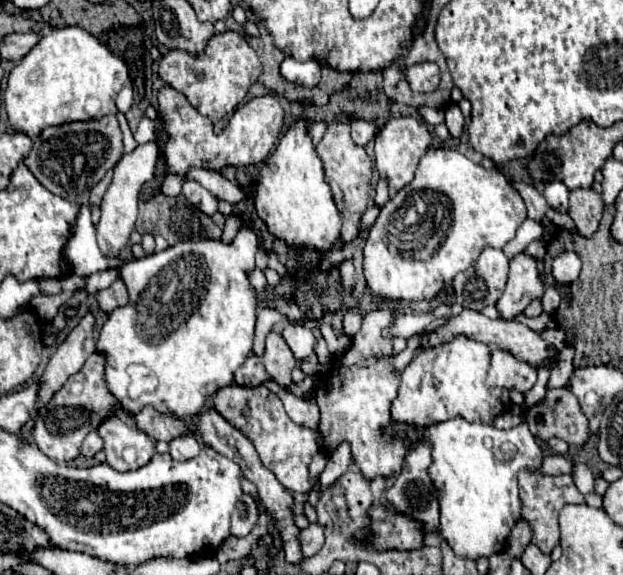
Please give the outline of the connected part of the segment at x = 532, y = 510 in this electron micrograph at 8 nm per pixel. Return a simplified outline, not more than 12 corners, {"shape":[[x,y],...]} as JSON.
{"shape":[[521,470],[521,516],[543,552],[559,544],[557,516],[583,504],[569,474]]}

